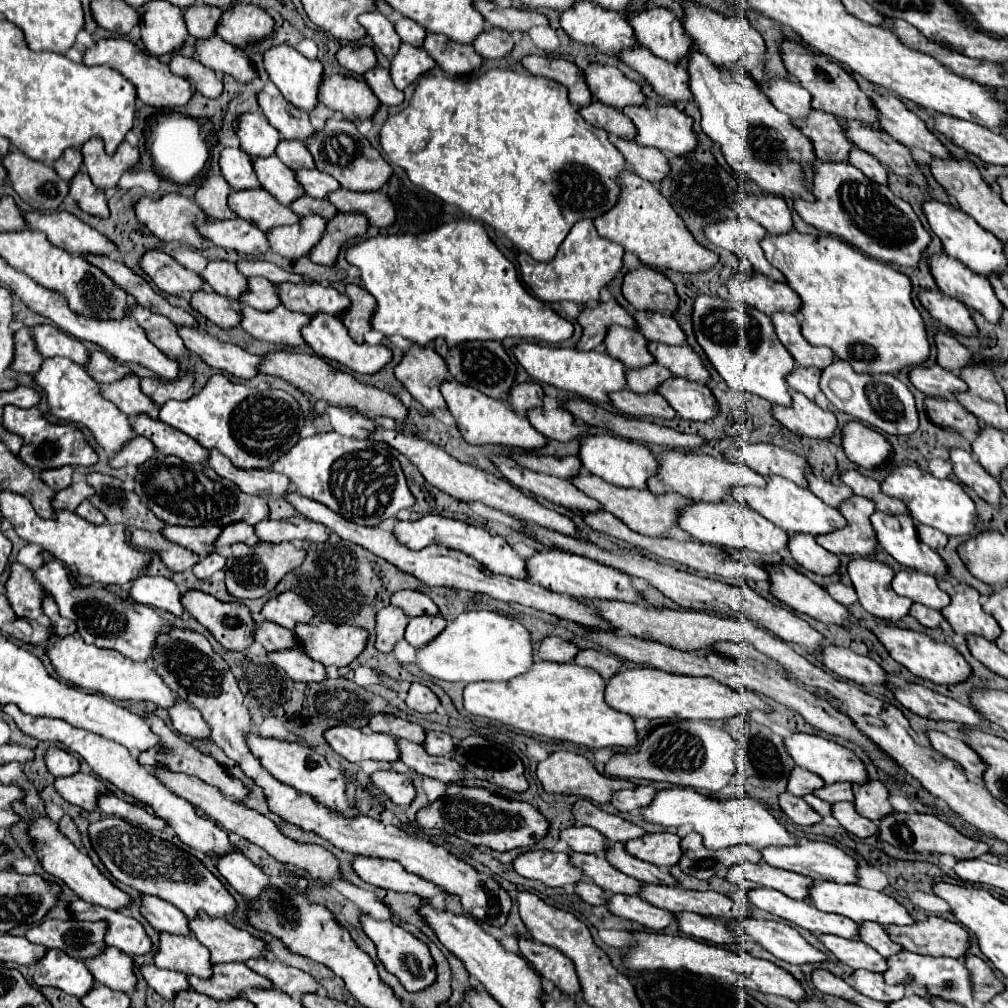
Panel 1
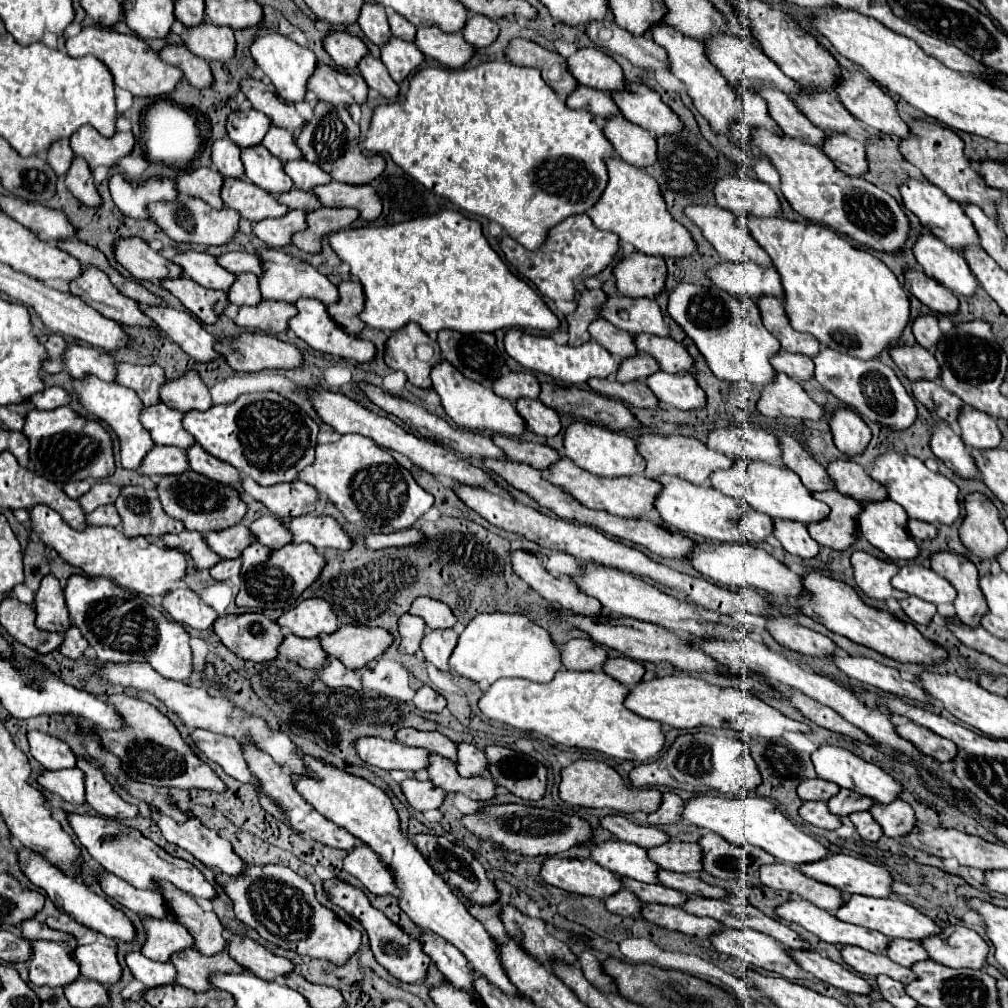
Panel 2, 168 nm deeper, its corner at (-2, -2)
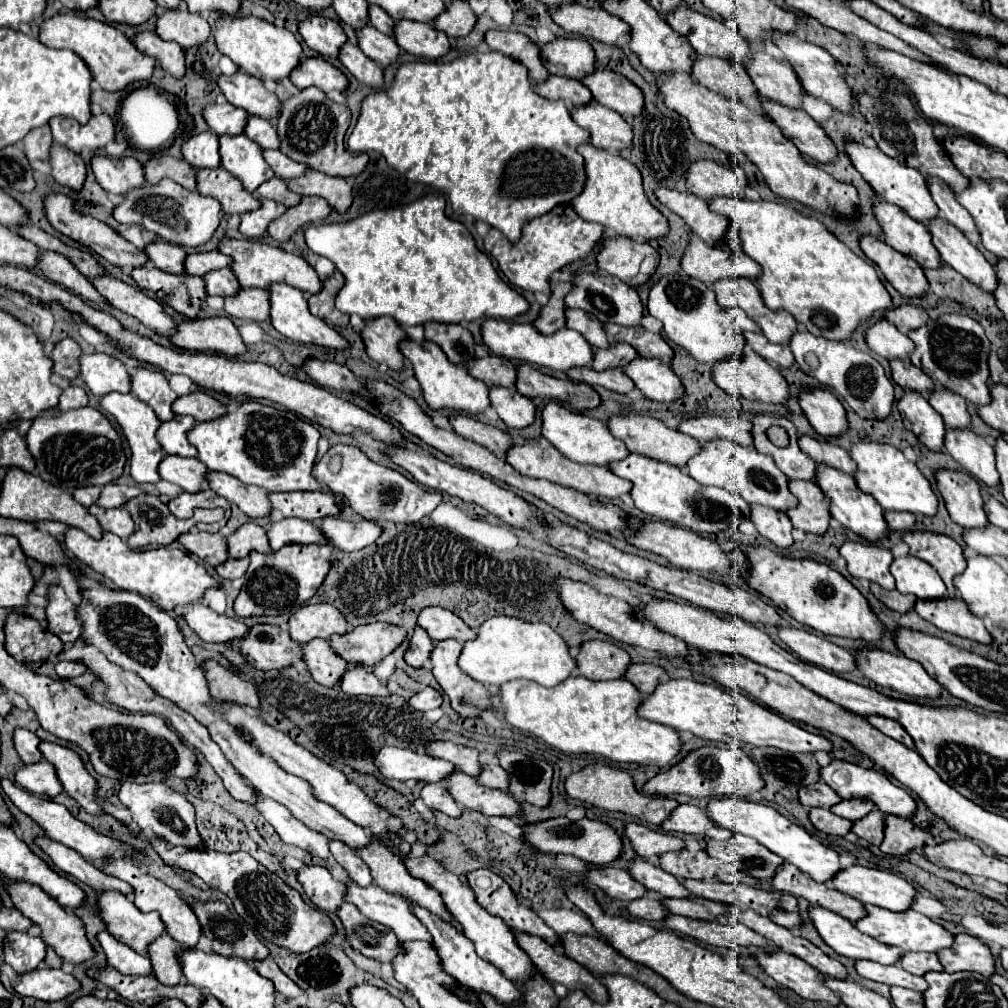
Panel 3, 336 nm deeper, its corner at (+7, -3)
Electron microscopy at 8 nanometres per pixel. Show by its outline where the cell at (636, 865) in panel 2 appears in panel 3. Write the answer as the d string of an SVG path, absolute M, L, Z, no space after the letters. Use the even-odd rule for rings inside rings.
M634 858L628 862L626 872L640 884L644 884L648 890L656 890L664 898L686 898L690 896L688 890L668 872L664 872L660 866L654 866L646 862L644 858Z

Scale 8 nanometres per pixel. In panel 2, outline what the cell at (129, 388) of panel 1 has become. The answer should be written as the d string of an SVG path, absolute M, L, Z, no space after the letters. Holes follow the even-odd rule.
M159 403L159 407L145 407L141 413L141 423L147 427L157 445L189 449L197 443L193 435L183 429L183 413L169 409L165 403Z

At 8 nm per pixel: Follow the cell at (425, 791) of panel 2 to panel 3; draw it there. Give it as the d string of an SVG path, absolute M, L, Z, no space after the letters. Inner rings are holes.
M426 784L422 790L420 790L420 800L432 808L432 810L438 810L438 812L444 812L452 818L460 816L462 814L462 808L454 802L454 798L446 792L444 784Z

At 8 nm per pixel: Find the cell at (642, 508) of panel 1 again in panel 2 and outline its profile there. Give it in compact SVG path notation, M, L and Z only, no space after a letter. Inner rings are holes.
M561 457L559 461L553 463L553 467L549 467L547 481L573 495L585 507L603 509L619 517L643 517L643 511L653 511L653 499L657 497L657 491L661 491L661 483L647 479L643 475L633 475L633 477L591 475L589 471L577 467L569 457Z

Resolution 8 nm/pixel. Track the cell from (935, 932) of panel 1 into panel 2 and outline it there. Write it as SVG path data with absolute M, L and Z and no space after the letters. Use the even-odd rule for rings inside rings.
M953 925L945 929L941 939L925 939L921 943L929 951L929 957L941 965L953 969L983 969L987 965L989 945L969 927Z

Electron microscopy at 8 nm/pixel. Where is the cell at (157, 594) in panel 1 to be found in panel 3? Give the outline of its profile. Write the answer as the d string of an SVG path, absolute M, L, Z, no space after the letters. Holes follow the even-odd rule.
M200 602L188 604L182 618L204 642L224 642L226 644L248 632L248 626L242 624L240 620L216 614Z

